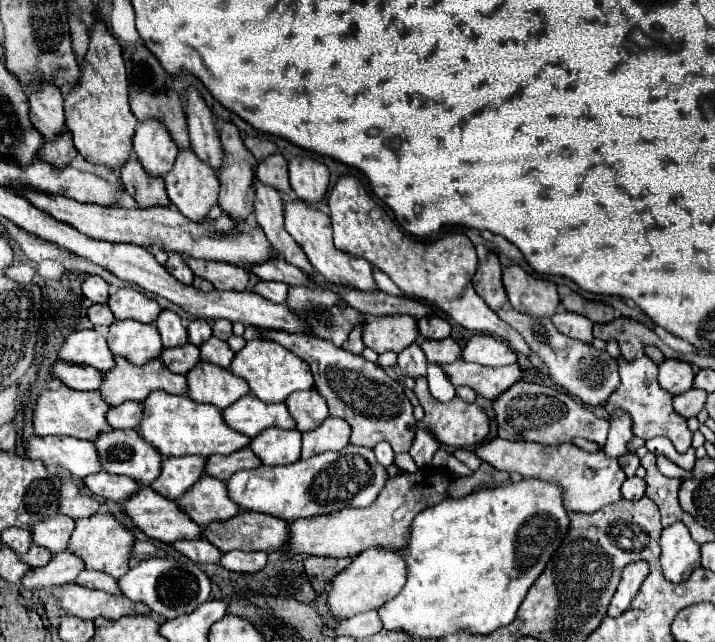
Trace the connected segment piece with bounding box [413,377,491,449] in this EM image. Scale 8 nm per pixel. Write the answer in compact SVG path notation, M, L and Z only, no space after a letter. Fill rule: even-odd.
M417 377L413 391L415 391L421 407L425 409L425 419L423 419L421 423L423 423L425 427L429 427L429 429L433 431L433 435L435 435L443 445L457 447L457 449L461 449L461 447L473 447L473 445L481 443L481 441L487 437L487 433L489 433L489 429L491 429L491 425L489 425L489 415L487 415L477 403L467 403L467 401L463 401L463 399L459 399L459 397L453 397L453 399L447 401L447 403L441 403L441 401L433 399L431 393L429 393L429 387L427 387L427 377Z

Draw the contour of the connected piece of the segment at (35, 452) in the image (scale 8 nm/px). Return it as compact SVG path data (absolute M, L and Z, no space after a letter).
M51 435L51 437L33 437L25 443L27 457L41 459L45 465L57 463L71 471L75 477L89 477L103 471L99 453L93 441L75 439L69 435Z

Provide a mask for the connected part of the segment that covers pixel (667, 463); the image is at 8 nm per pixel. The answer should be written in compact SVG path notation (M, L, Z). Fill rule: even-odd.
M663 455L657 456L657 466L659 471L667 477L676 477L681 479L689 479L693 477L693 474L682 474L681 468L674 466L674 463Z

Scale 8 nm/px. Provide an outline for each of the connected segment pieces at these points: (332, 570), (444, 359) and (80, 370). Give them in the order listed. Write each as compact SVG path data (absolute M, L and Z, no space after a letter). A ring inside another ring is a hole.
M307 557L305 559L305 573L317 593L323 593L325 587L333 581L333 577L351 563L351 557L335 559L335 557Z
M453 337L447 339L423 339L421 341L421 349L425 351L425 357L429 363L437 363L437 365L447 365L453 363L457 359L461 359L461 347Z
M57 361L51 371L67 387L77 389L77 391L95 391L103 383L101 371L91 369L89 365L73 365L73 363L67 363L67 361Z

